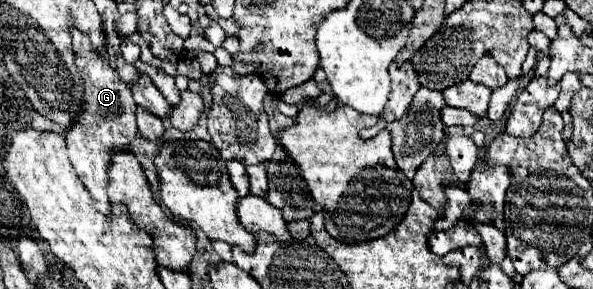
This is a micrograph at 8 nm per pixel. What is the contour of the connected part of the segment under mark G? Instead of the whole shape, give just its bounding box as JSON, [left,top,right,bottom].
[67,30,137,214]

